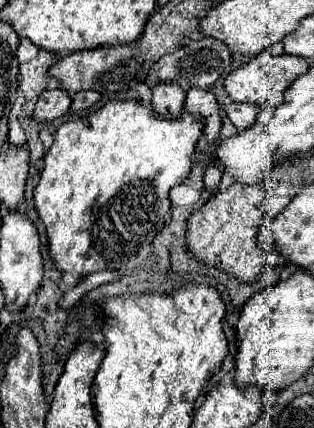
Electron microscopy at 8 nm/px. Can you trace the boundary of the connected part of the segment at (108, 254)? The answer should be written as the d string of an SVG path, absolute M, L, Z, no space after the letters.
M116 100L116 102L108 102L104 104L100 110L94 110L94 112L88 112L84 116L78 116L78 118L72 118L72 120L66 120L58 126L56 130L56 138L54 138L54 144L50 146L50 150L46 152L44 156L44 168L40 172L40 180L38 180L38 186L34 188L34 204L36 204L36 210L38 210L38 216L42 218L44 226L46 226L46 234L48 234L48 242L50 242L50 256L56 264L58 270L62 272L72 272L72 274L92 274L92 272L100 272L100 270L116 270L124 264L128 264L132 258L138 256L138 252L142 248L146 248L154 236L160 232L160 228L164 226L164 218L170 216L170 190L178 184L182 184L190 170L192 170L192 152L196 148L196 142L202 138L204 134L204 122L202 118L190 114L188 110L182 110L176 118L164 118L160 116L150 104L144 104L144 102L138 102L138 100Z

